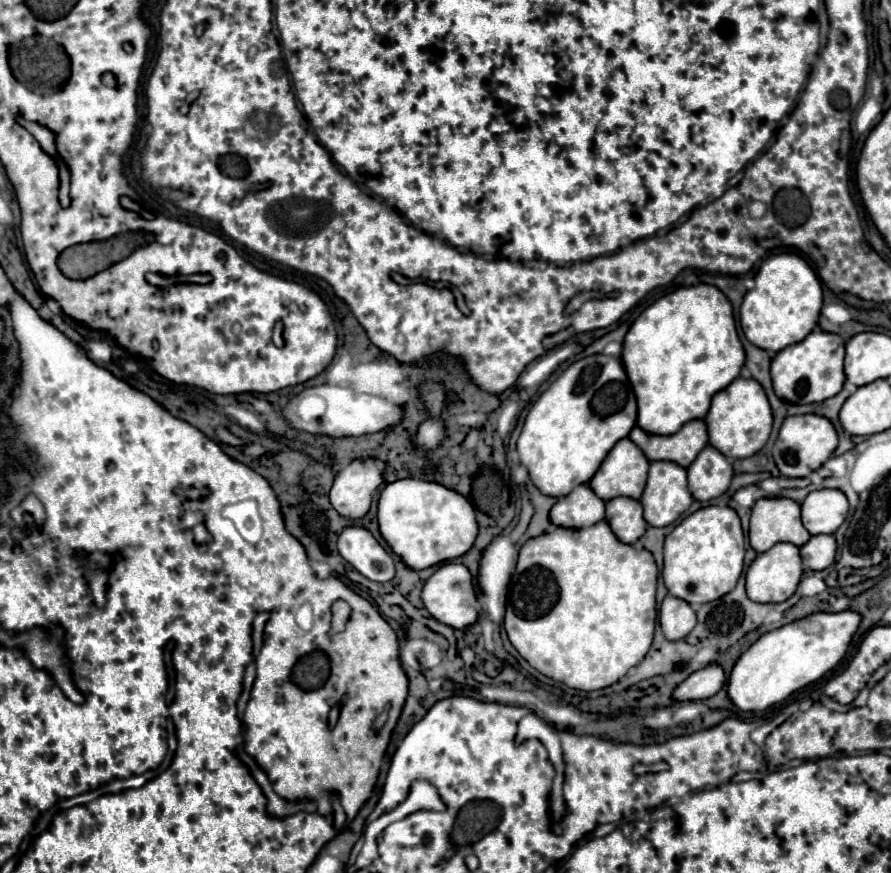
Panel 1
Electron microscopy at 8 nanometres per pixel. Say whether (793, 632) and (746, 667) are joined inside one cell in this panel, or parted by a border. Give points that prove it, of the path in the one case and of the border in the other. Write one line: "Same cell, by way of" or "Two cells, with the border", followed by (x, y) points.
Same cell, by way of (773, 653)

